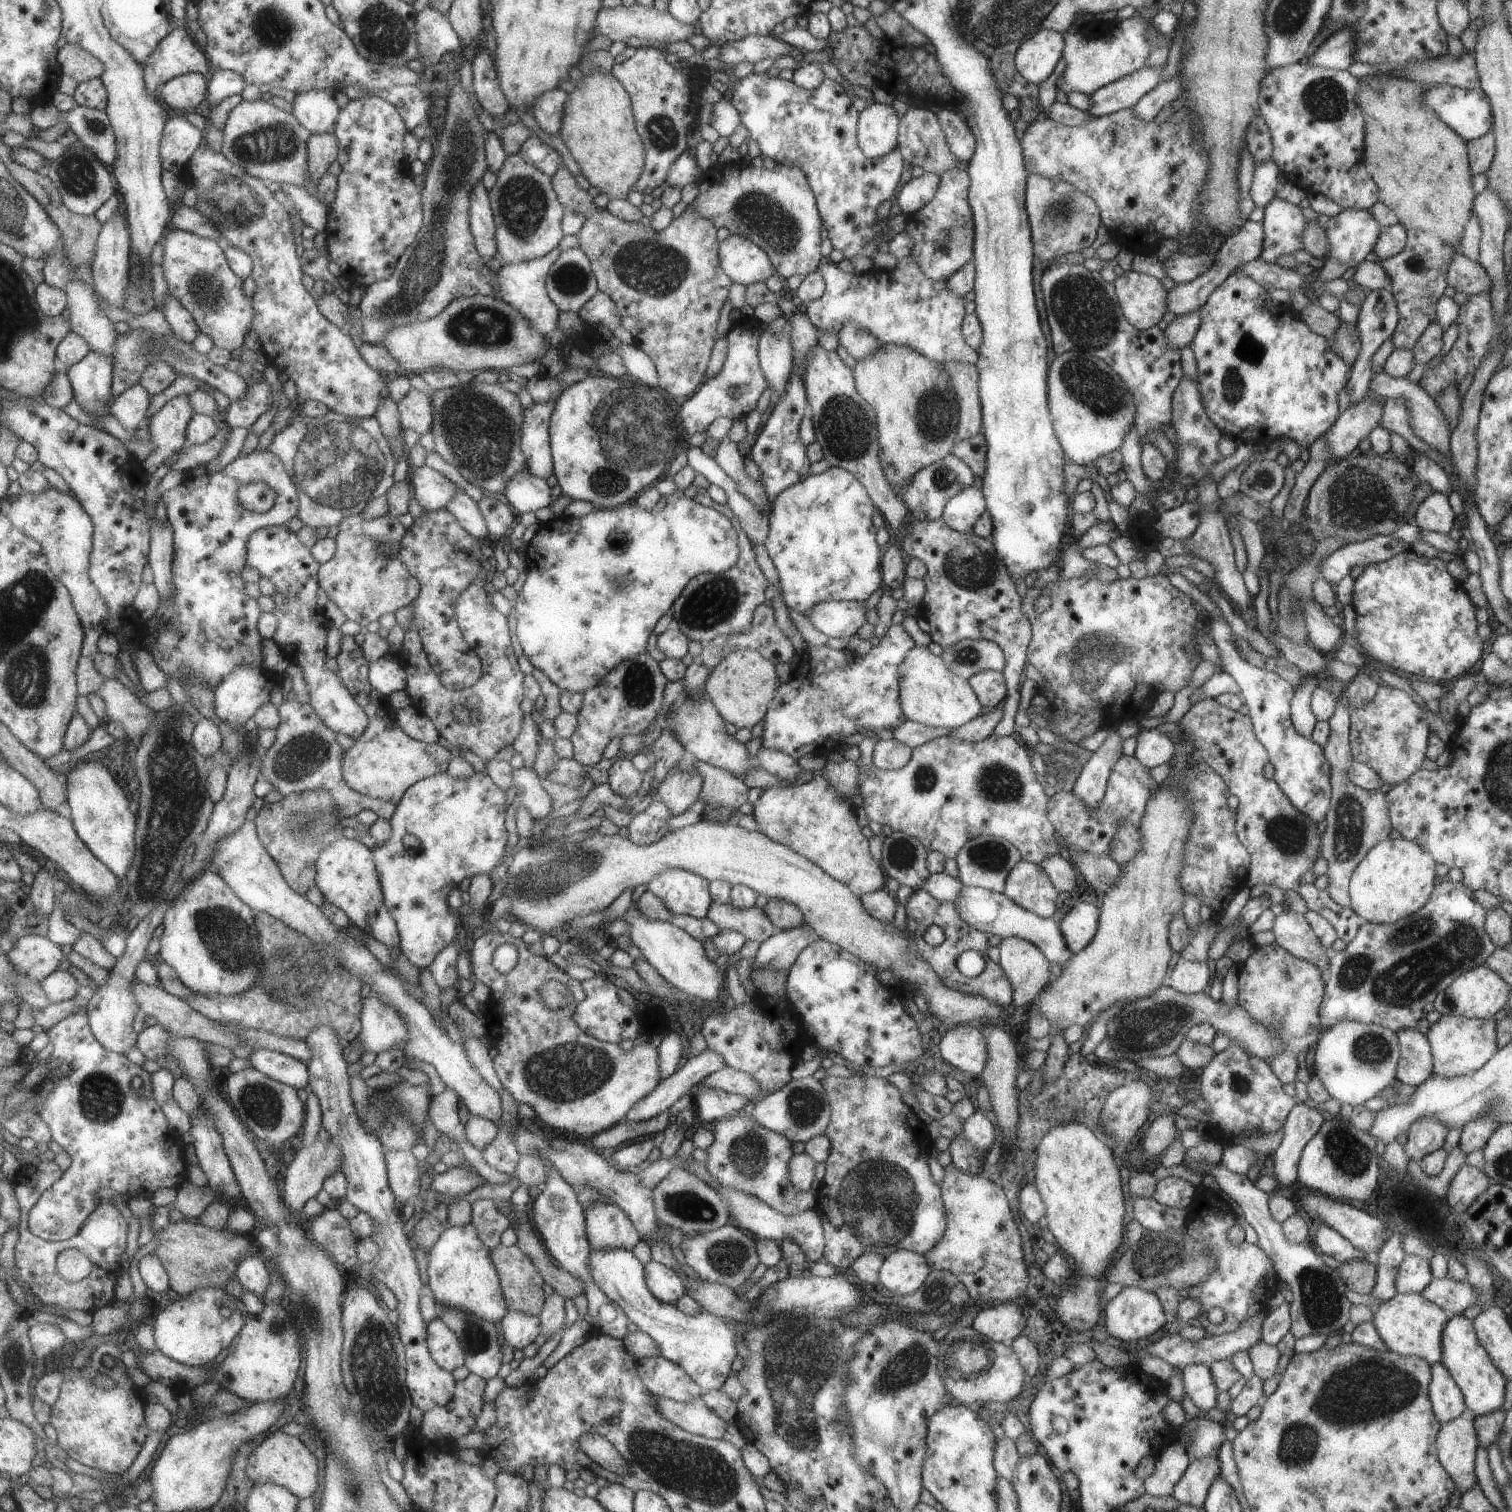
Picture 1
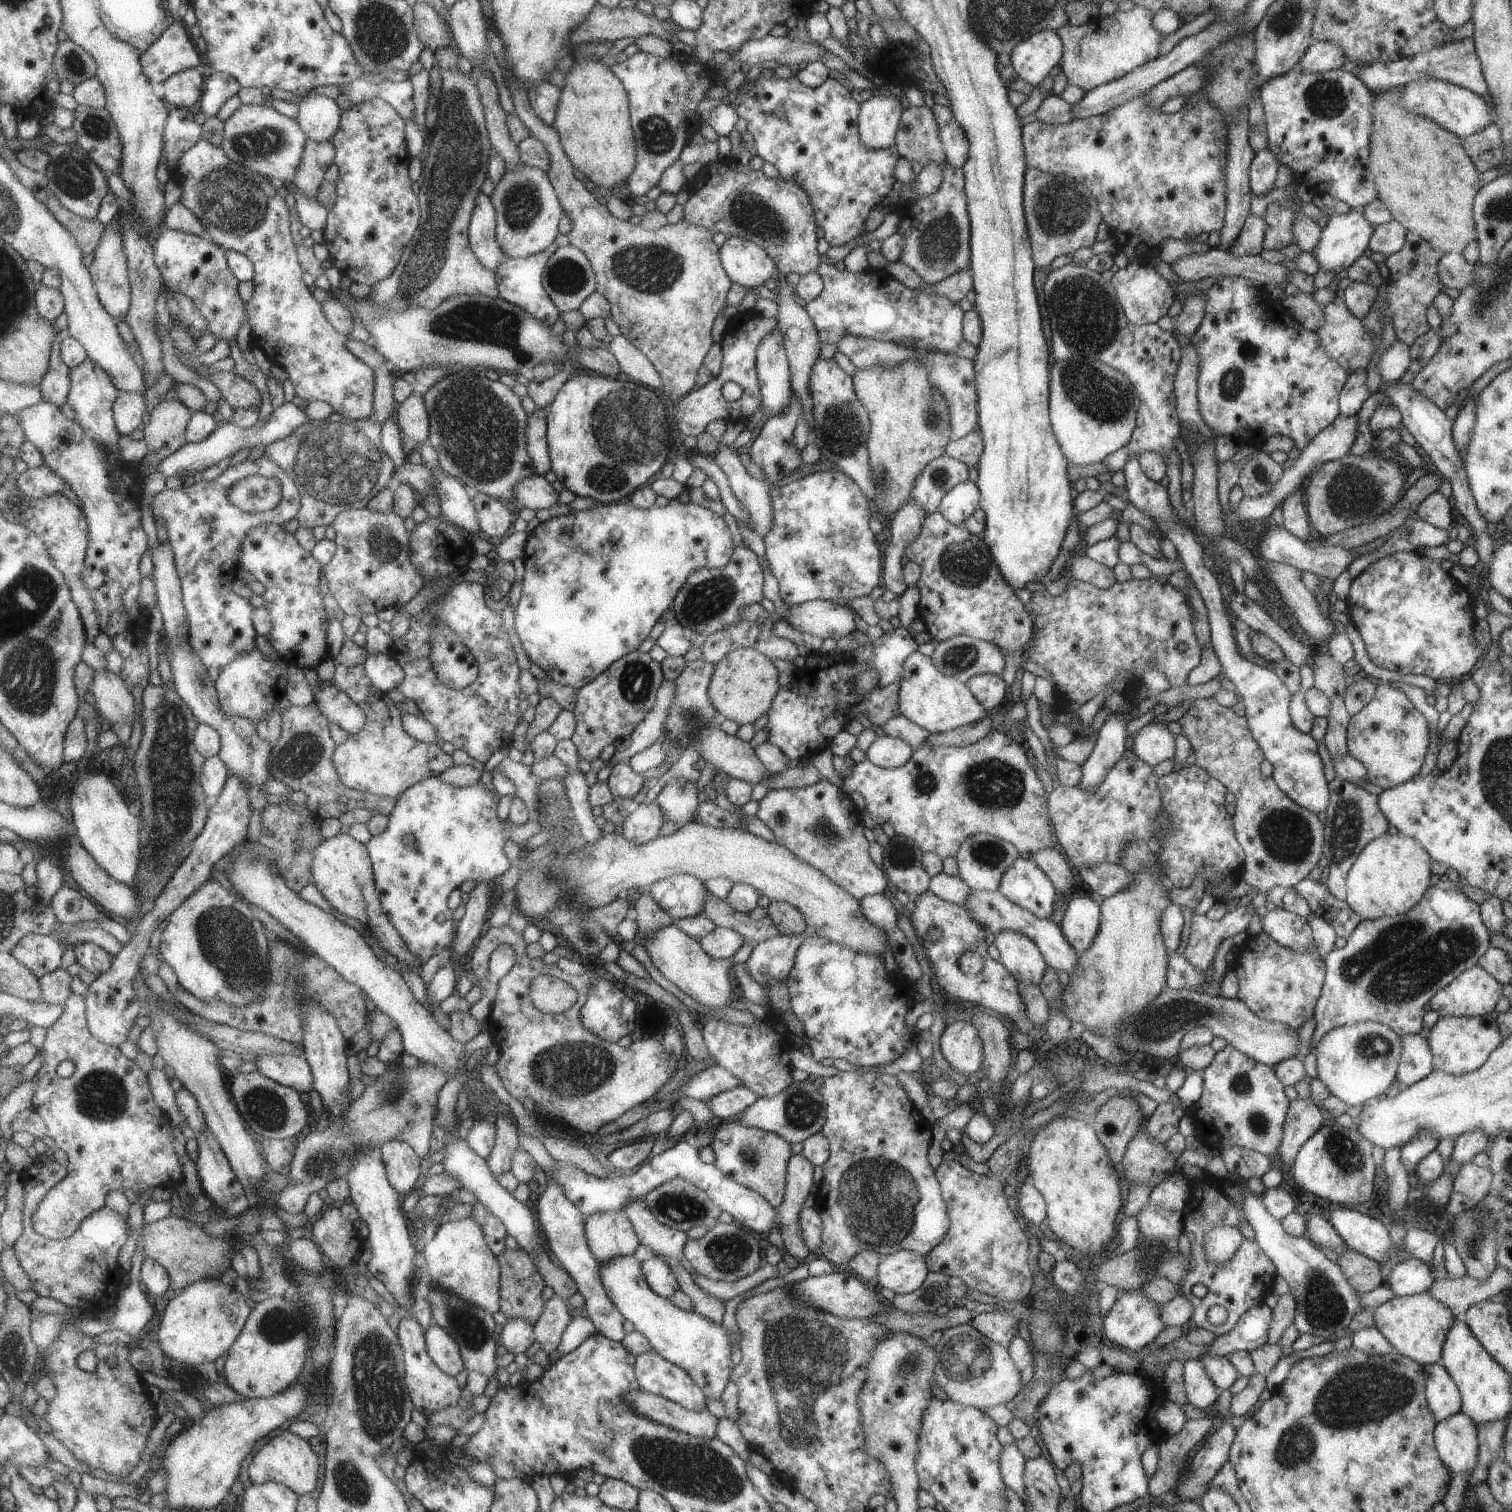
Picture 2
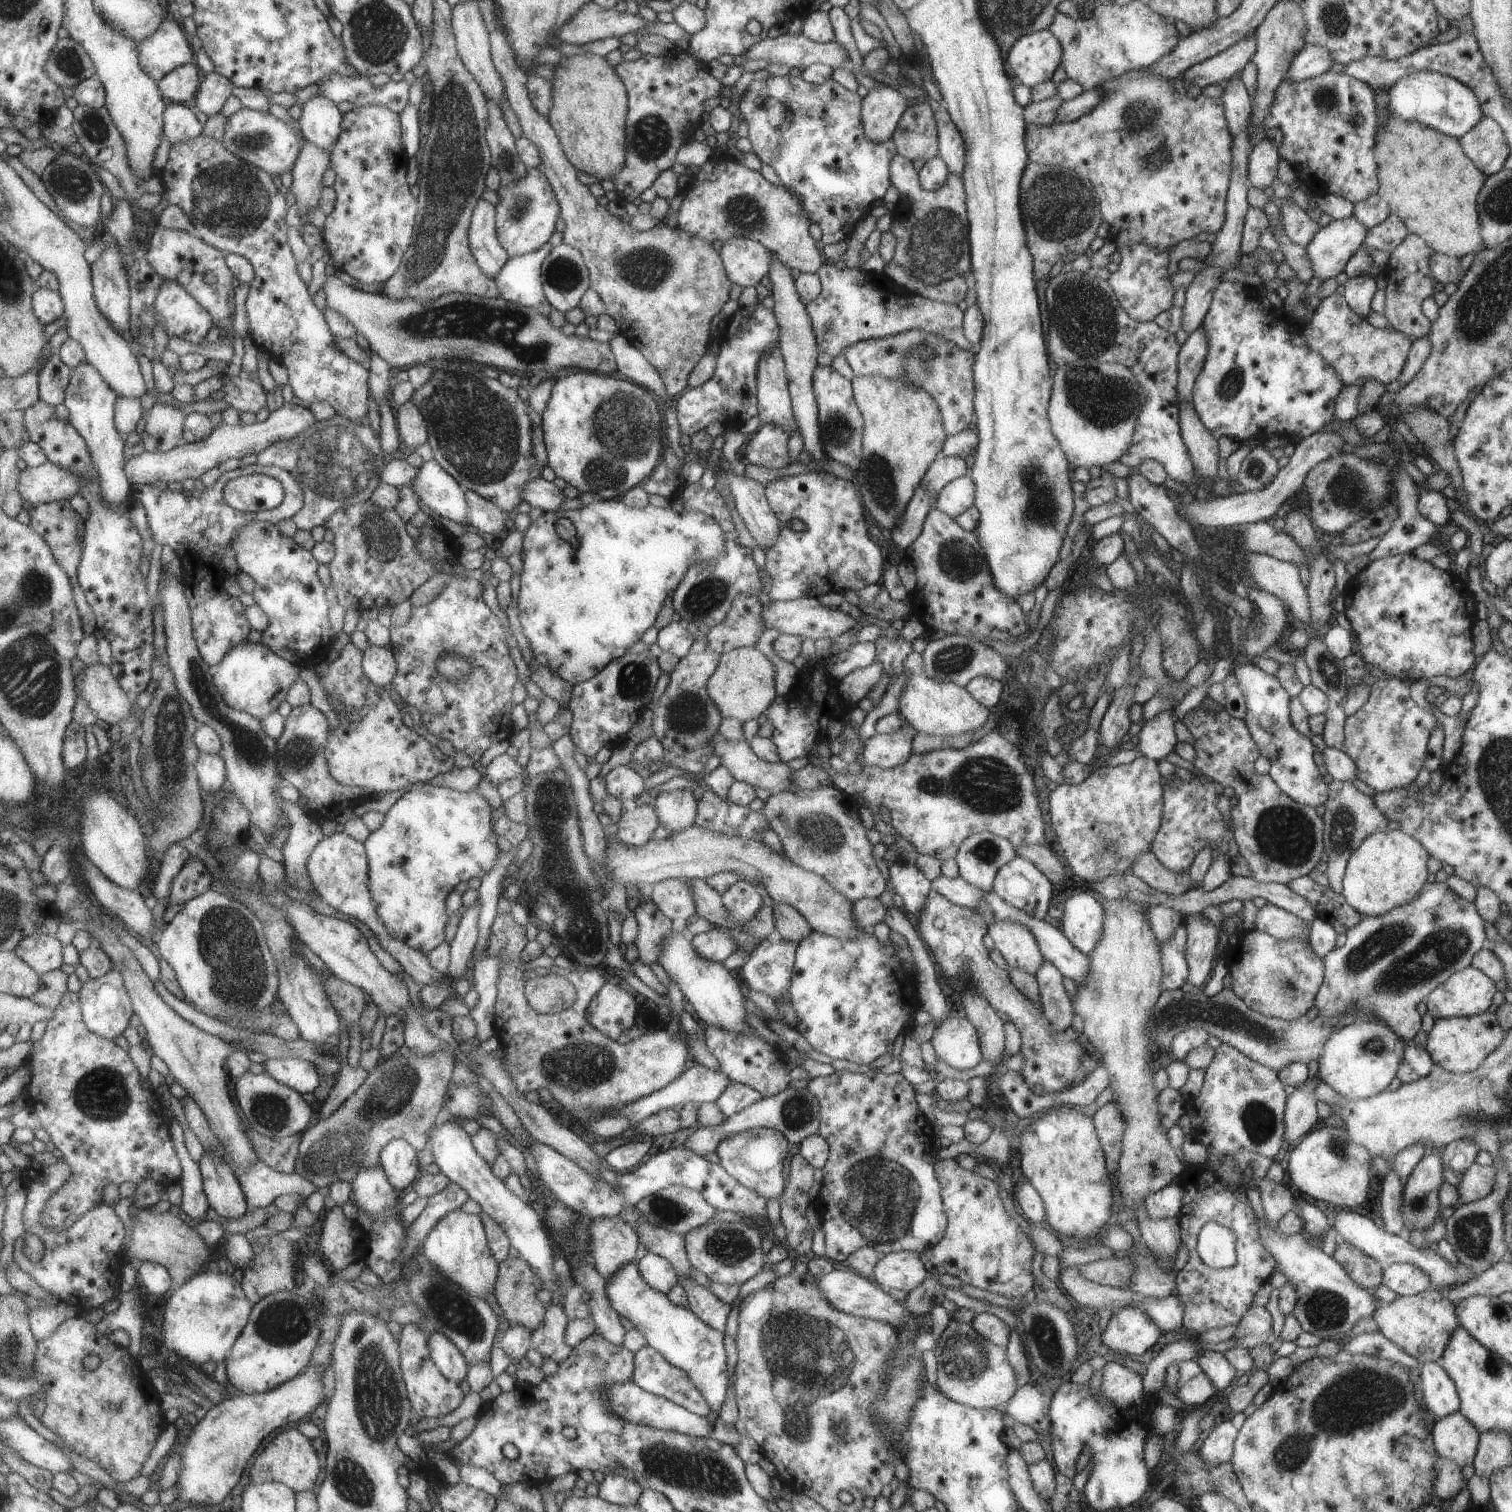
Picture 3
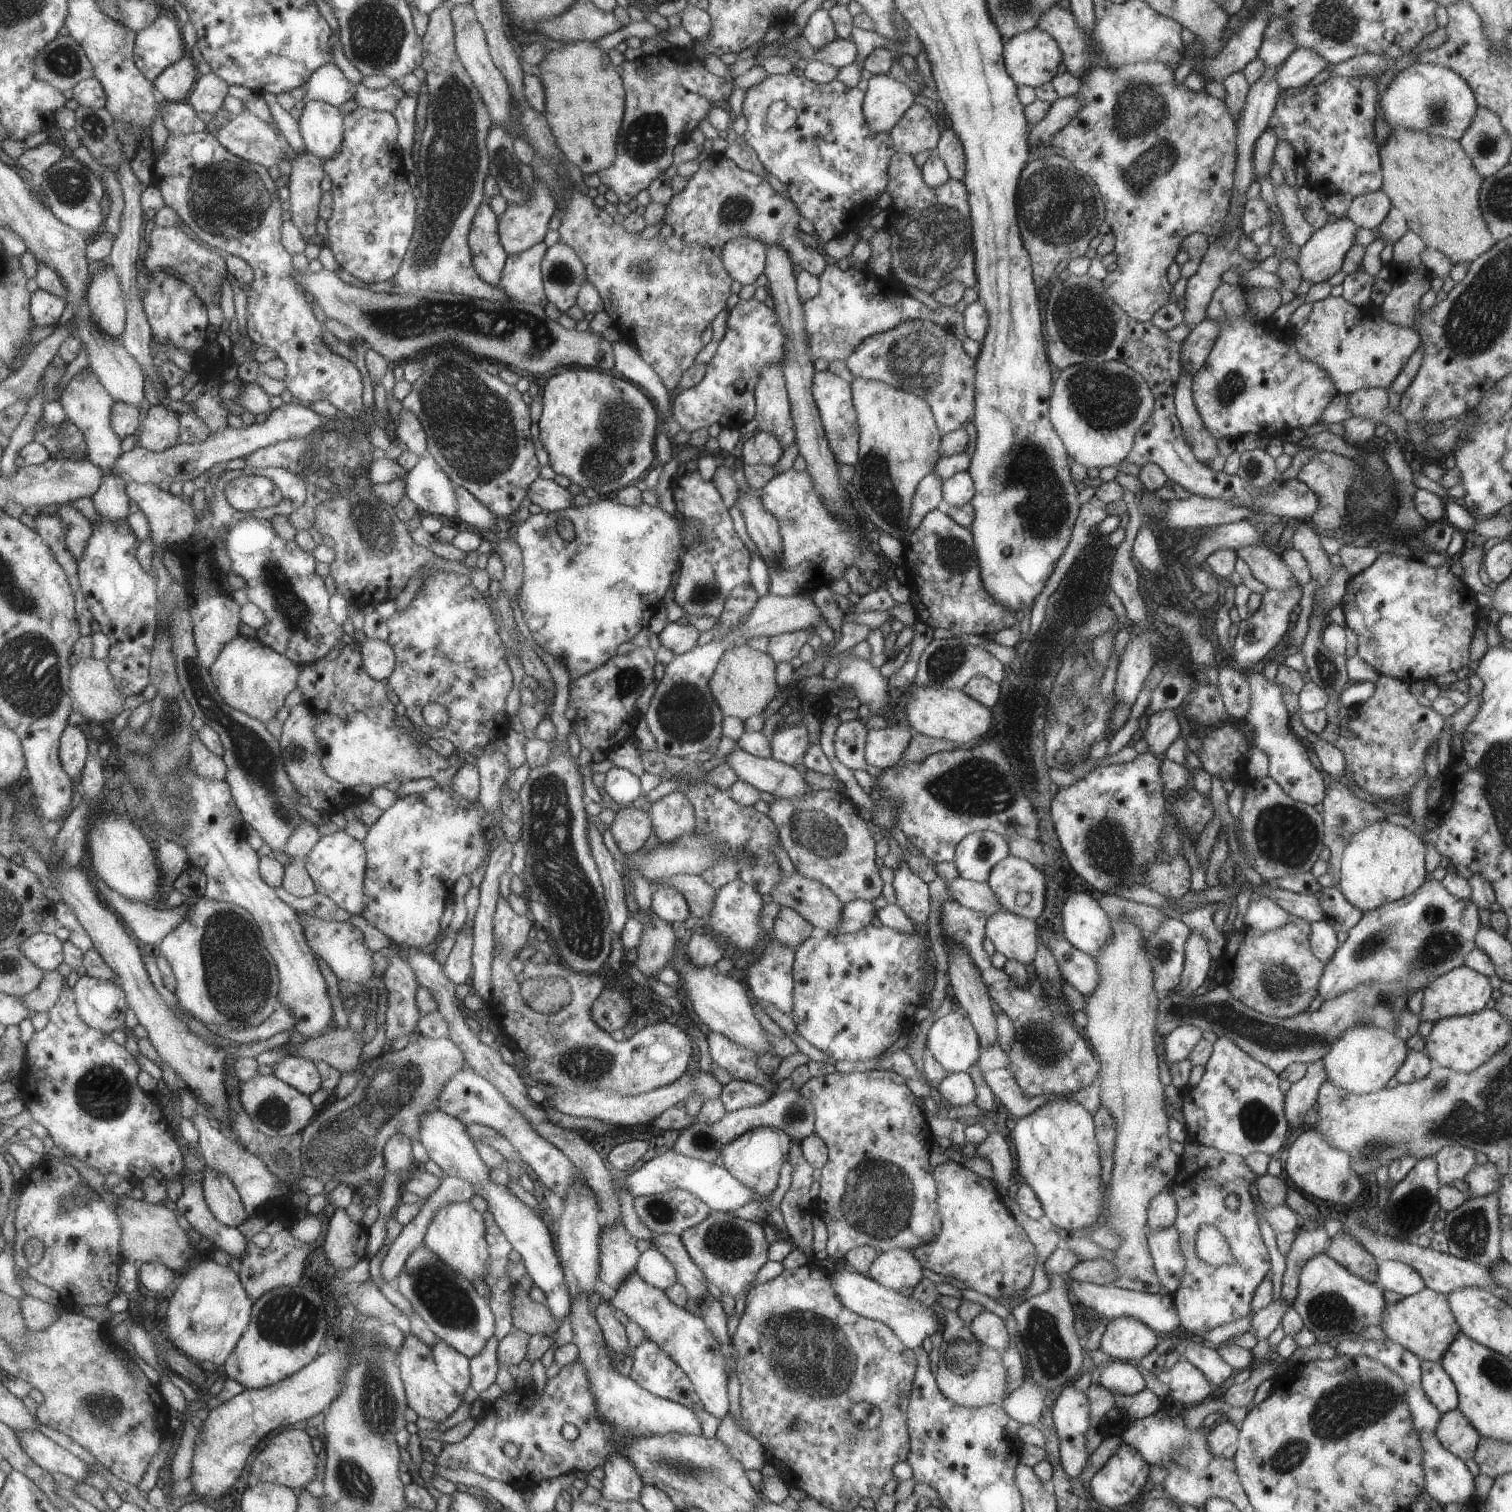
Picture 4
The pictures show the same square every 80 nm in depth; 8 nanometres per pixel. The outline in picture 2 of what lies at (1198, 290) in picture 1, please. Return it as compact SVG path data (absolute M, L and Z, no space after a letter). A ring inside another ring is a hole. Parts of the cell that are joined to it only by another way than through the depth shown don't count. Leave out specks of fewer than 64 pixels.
M1256 216L1245 218L1238 237L1230 244L1226 250L1233 257L1245 255L1259 255L1264 250L1262 242L1264 239L1265 223L1263 219Z

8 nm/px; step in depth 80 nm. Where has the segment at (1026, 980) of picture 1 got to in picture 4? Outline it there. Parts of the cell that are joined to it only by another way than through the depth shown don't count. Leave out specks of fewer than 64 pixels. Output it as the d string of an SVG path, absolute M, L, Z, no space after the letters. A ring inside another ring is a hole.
M1001 910L988 916L985 923L985 937L994 945L994 950L1005 956L1006 960L1014 960L1030 966L1035 958L1038 938L1036 934L1036 924L1034 919L1026 919L1009 911Z

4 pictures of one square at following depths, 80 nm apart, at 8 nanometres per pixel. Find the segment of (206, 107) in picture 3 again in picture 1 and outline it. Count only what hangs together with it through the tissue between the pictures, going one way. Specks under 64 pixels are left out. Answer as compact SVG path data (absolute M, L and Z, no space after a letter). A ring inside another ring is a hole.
M219 69L210 78L209 108L213 108L227 97L242 94L248 87L245 77L237 71Z

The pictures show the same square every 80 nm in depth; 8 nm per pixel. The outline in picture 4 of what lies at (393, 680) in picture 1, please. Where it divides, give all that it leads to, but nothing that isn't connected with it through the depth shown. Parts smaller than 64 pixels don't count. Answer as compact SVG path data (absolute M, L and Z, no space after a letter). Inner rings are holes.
M365 637L359 644L362 667L376 681L385 682L394 669L394 652L386 641Z

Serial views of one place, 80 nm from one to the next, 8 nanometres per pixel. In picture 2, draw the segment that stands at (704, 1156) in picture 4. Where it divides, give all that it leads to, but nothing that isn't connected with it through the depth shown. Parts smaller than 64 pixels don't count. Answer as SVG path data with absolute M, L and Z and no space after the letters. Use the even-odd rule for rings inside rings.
M809 1079L790 1082L781 1092L770 1097L757 1097L741 1114L737 1121L742 1125L755 1127L784 1138L789 1144L802 1142L808 1136L819 1133L825 1122L825 1101Z

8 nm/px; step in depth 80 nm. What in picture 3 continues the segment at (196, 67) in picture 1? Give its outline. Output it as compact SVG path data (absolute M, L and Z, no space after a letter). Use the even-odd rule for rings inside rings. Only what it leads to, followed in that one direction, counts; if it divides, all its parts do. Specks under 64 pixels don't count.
M178 17L173 21L165 20L152 37L139 44L139 48L141 66L156 81L183 65L196 62L189 34Z

